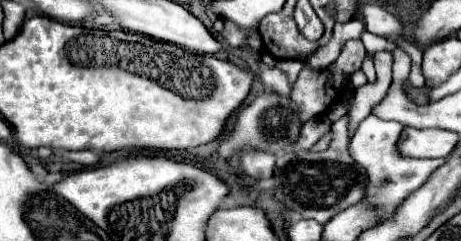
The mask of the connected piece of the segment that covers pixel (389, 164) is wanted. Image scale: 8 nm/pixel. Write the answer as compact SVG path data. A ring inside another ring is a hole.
M369 114L359 128L355 130L355 136L351 138L351 154L353 160L359 162L369 178L369 186L367 186L367 200L379 208L381 212L381 222L385 218L389 218L397 206L417 188L421 188L425 184L425 178L429 178L429 174L433 174L433 170L437 170L437 166L441 166L441 160L421 160L421 158L409 158L399 154L397 142L399 142L399 134L403 132L403 124L401 122L393 122L393 120L381 120L375 114Z

